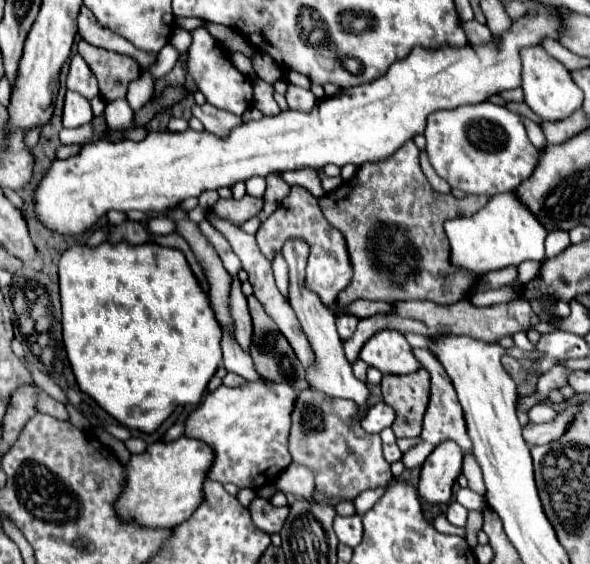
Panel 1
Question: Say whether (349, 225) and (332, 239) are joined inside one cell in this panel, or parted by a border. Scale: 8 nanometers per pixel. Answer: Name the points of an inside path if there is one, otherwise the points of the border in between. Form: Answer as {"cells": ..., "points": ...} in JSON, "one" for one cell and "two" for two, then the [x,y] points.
{"cells":"two","points":[[318,199],[324,217],[330,222],[332,227],[339,229],[344,234],[353,266],[351,283],[338,295],[337,302]]}

